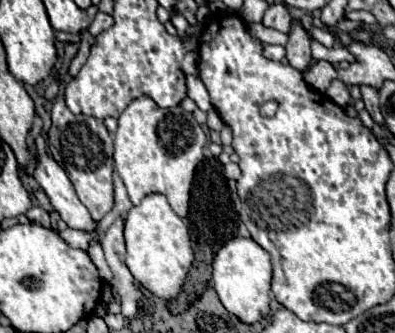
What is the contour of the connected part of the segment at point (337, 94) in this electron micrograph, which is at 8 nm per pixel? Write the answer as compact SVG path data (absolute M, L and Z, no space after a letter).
M334 79L334 81L330 83L330 87L326 89L326 95L328 95L334 103L338 103L340 107L344 107L344 105L350 103L350 87L348 87L346 83L342 83L340 79Z

